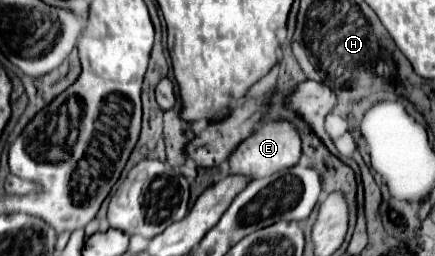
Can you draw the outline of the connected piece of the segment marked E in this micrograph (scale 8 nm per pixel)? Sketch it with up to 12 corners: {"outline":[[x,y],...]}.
{"outline":[[282,119],[262,123],[228,159],[252,179],[296,165],[300,133]]}

